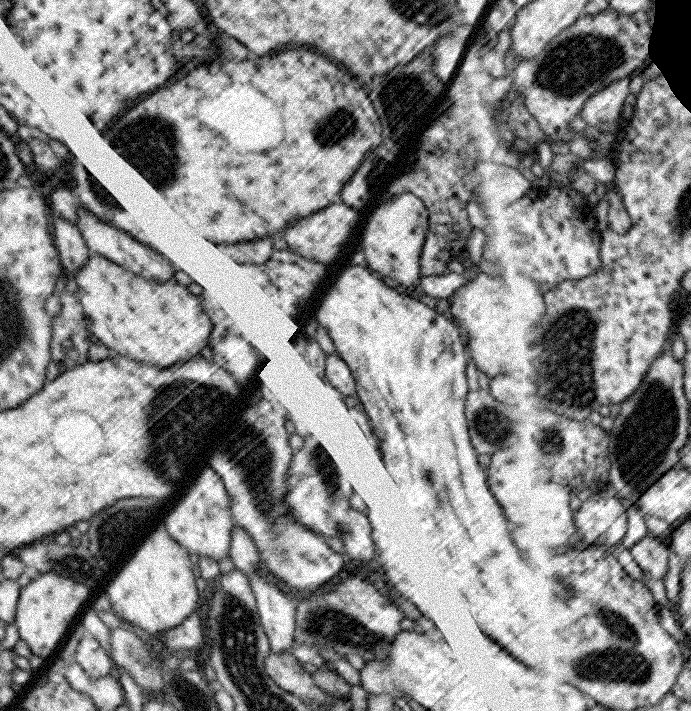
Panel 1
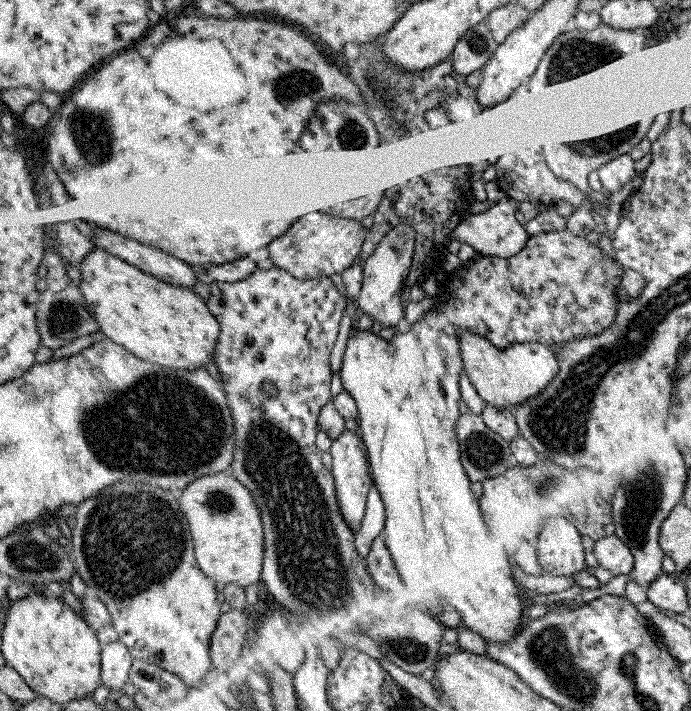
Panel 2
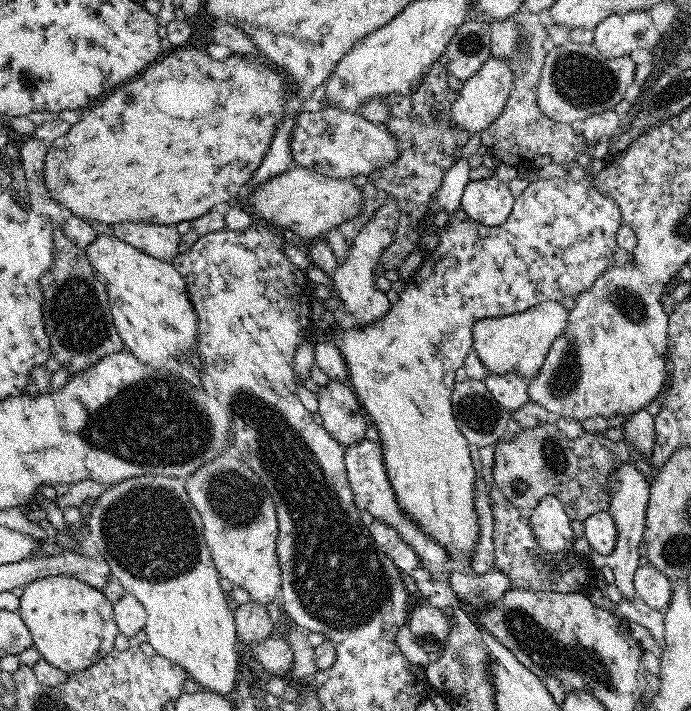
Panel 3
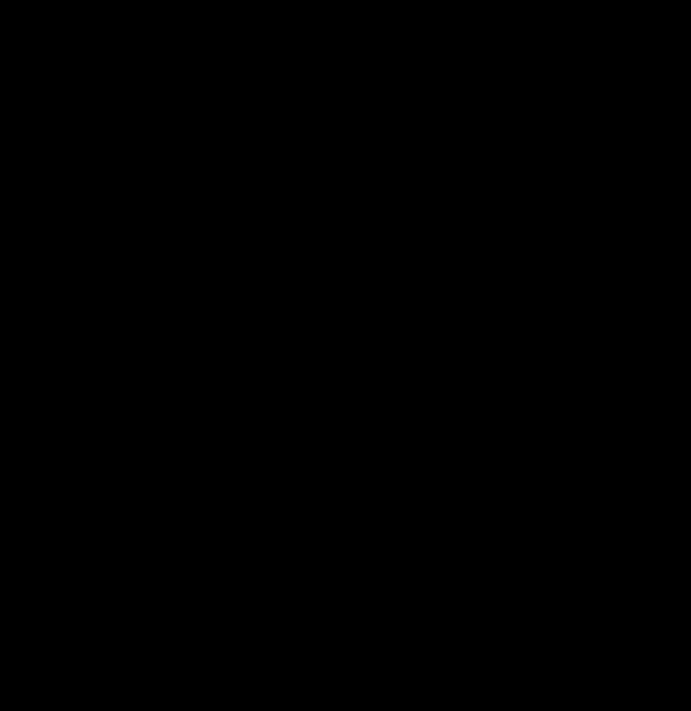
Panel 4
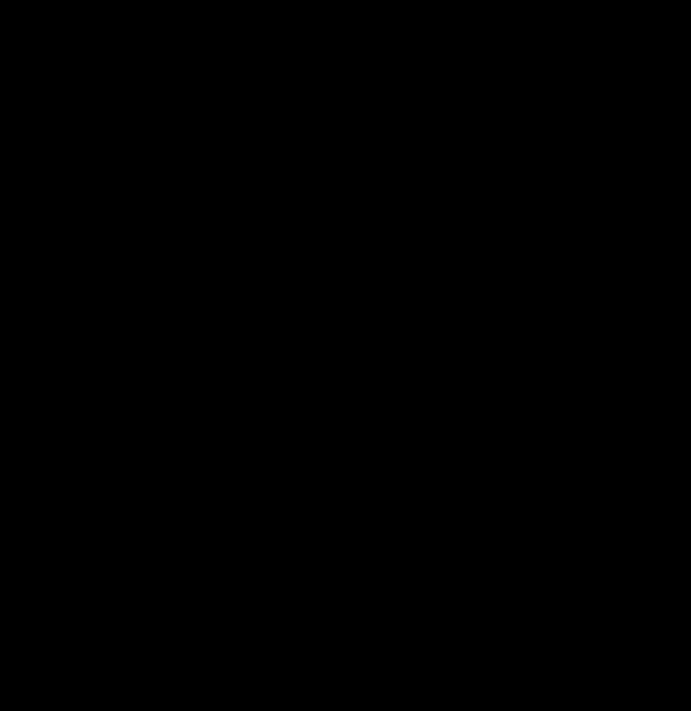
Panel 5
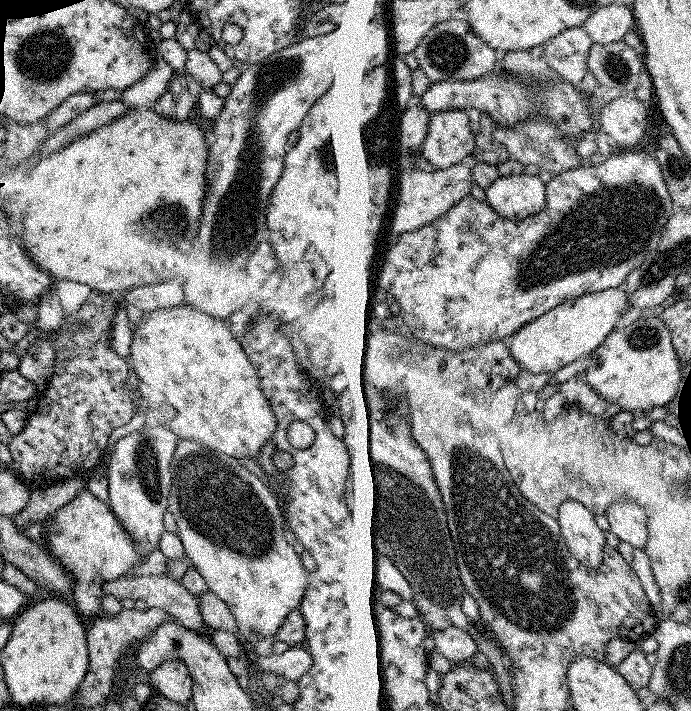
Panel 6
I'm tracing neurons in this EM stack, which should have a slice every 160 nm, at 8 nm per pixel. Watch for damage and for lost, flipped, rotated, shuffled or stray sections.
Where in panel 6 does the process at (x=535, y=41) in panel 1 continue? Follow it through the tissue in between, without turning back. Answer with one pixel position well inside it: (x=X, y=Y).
(x=449, y=139)

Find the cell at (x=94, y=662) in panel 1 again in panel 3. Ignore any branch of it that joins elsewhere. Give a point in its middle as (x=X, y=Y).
(x=131, y=615)

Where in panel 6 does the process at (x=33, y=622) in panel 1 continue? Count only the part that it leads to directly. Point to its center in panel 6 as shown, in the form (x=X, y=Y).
(x=47, y=657)

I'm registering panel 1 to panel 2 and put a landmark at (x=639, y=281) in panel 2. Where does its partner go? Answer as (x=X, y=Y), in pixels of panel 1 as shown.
(x=629, y=224)

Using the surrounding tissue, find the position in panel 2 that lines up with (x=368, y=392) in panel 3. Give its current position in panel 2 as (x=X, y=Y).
(x=377, y=423)

